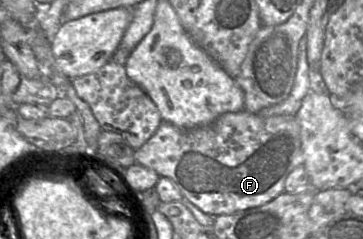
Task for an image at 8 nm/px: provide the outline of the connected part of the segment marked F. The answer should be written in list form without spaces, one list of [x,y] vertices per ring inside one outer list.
[[[246,110],[226,112],[213,122],[193,128],[177,127],[162,121],[152,137],[135,150],[137,164],[171,179],[182,197],[213,217],[263,205],[284,192],[288,174],[303,164],[301,131],[295,115],[263,117]]]

